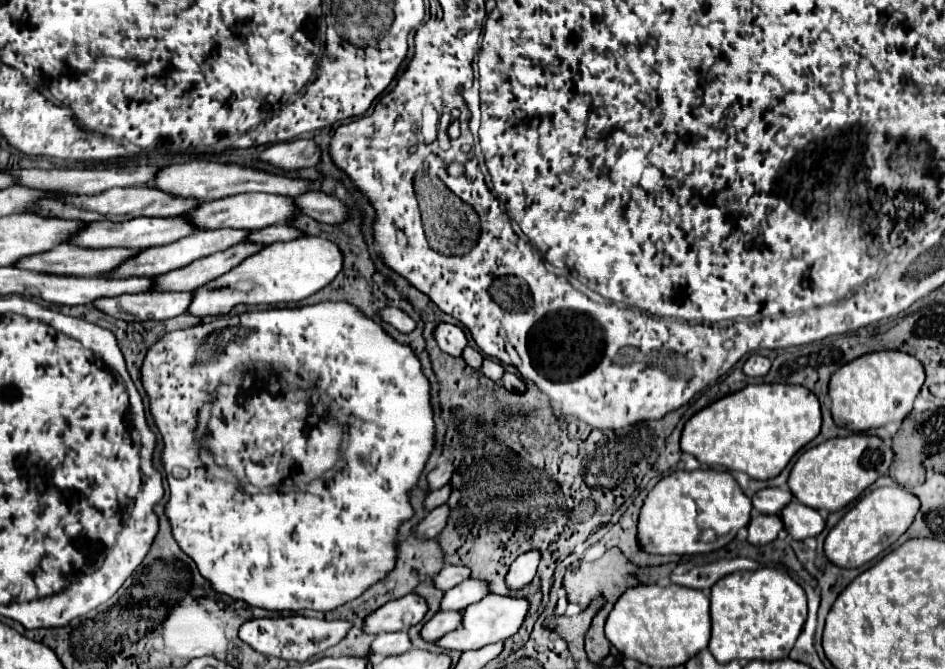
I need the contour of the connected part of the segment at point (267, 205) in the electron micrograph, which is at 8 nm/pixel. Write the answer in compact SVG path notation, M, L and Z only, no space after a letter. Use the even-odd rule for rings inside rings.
M242 193L226 199L216 199L210 203L200 203L194 211L186 213L184 217L190 217L194 225L198 225L198 231L206 229L222 229L222 227L232 227L232 229L264 229L274 223L286 223L292 215L298 213L298 207L294 205L292 199L284 195L270 195L270 193Z

